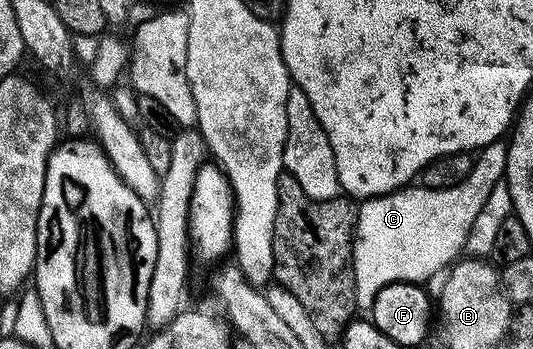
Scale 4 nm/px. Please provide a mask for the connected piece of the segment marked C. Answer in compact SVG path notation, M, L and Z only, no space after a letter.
M493 141L485 145L474 158L471 174L449 188L423 188L408 185L383 196L366 198L358 206L356 235L353 243L353 270L356 281L356 303L360 310L368 310L380 289L395 282L424 284L425 280L448 268L461 254L479 215L482 213L495 185L504 178L506 142Z

